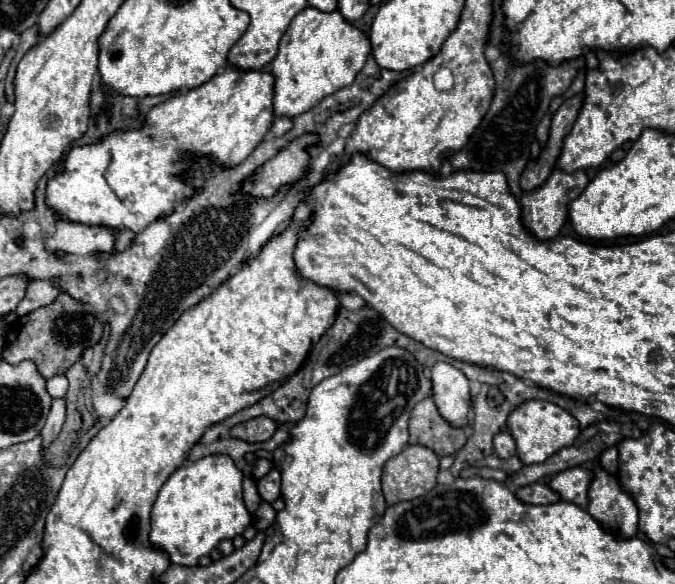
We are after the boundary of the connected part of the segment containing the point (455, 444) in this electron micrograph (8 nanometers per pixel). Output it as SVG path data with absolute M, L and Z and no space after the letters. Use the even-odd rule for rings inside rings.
M425 398L411 412L411 418L409 418L409 442L411 444L427 446L427 448L435 450L439 456L447 456L447 454L455 454L455 452L461 450L461 446L467 442L467 432L465 432L465 428L453 428L453 426L449 426L439 416L435 402L431 398Z

